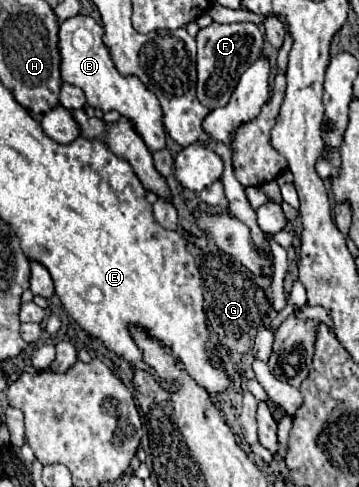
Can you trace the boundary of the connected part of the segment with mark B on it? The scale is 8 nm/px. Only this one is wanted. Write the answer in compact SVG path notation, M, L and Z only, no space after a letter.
M74 16L66 22L60 22L60 54L62 54L62 80L68 84L74 84L78 88L84 90L86 94L86 104L92 108L98 108L102 112L110 112L110 110L118 110L124 118L128 118L136 130L136 134L144 140L144 144L148 146L150 152L158 152L164 148L166 144L166 130L164 130L164 122L162 122L162 108L156 100L156 96L152 96L152 92L148 92L144 88L144 84L140 84L140 80L136 80L136 76L122 76L116 72L108 48L102 42L102 26L96 24L90 16Z

